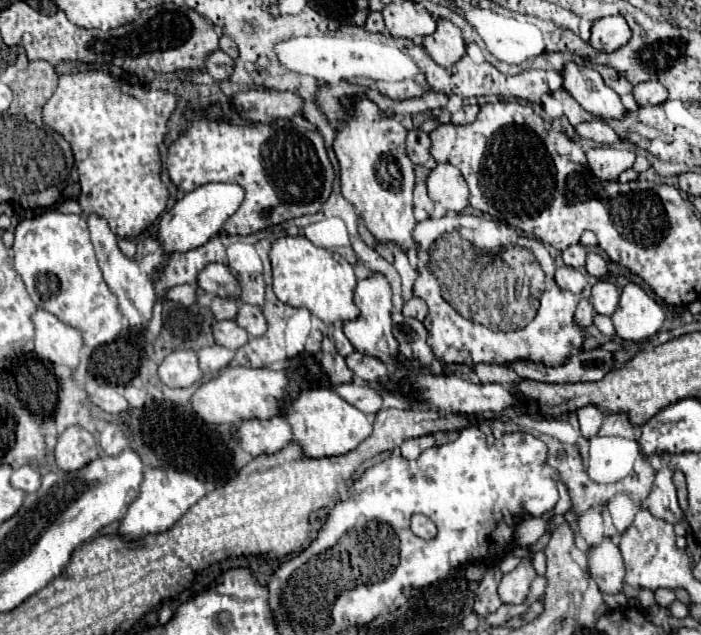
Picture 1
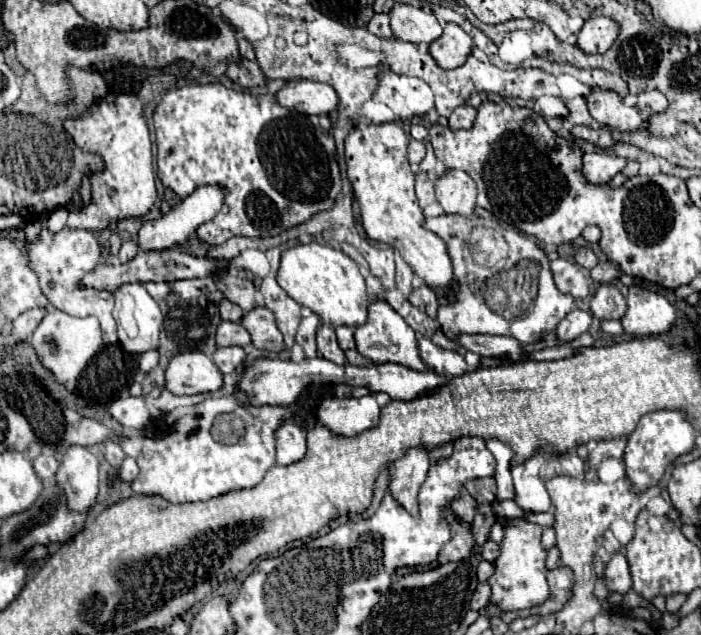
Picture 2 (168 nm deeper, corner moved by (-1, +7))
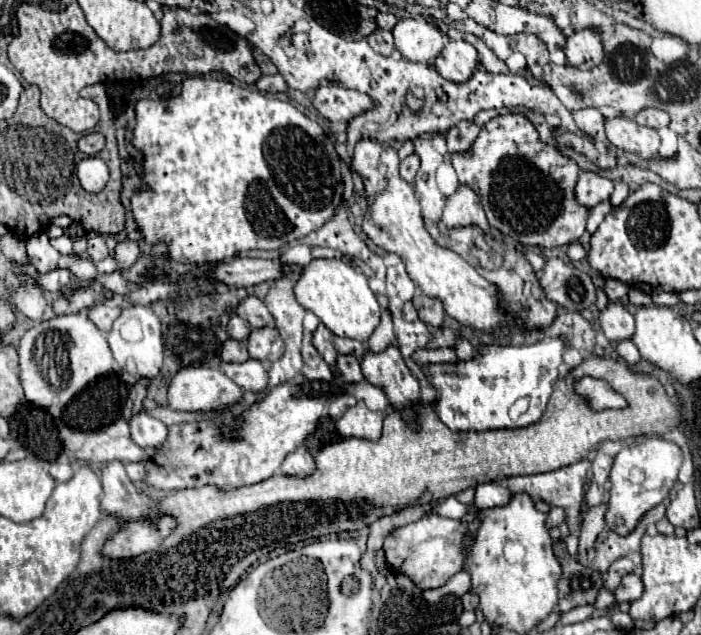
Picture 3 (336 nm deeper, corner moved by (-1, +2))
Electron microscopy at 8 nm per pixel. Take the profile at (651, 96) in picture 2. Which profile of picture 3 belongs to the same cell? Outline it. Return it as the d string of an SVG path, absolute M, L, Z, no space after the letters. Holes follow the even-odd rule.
M643 109L641 113L637 113L635 121L639 125L653 127L653 129L659 129L659 127L667 127L669 125L669 117L661 109Z

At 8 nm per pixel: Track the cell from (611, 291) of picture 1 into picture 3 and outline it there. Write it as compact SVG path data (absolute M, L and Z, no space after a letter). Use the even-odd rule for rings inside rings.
M609 303L607 309L599 313L599 325L611 343L631 339L635 333L635 319L621 303Z

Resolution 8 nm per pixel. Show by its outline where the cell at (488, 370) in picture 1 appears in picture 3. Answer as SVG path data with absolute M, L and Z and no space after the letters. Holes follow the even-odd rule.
M457 335L457 341L453 345L453 351L457 353L459 359L467 359L467 357L473 357L475 355L475 347L461 335Z

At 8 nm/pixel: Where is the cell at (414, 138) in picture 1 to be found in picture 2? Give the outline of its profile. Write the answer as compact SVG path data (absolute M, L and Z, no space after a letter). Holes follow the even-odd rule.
M411 140L409 142L409 162L413 166L417 166L423 158L425 158L425 144L417 142L417 140Z

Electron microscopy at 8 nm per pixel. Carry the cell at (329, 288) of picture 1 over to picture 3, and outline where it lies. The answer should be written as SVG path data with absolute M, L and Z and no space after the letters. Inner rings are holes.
M313 259L301 271L301 279L295 285L295 297L337 337L349 337L365 343L381 321L381 305L369 289L367 277L357 267L351 267L339 259Z

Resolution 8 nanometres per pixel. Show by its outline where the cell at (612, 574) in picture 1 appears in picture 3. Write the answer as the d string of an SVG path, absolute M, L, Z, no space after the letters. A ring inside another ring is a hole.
M629 573L623 577L619 589L615 591L615 599L617 599L615 603L623 603L623 601L631 603L631 601L639 599L643 595L643 591L645 591L645 587L641 583L641 577L635 573Z

